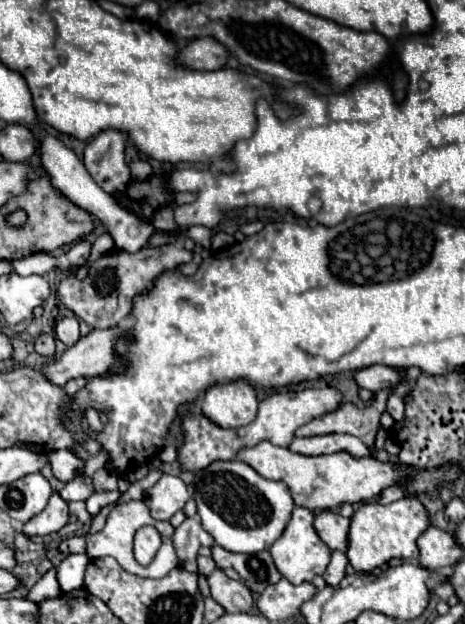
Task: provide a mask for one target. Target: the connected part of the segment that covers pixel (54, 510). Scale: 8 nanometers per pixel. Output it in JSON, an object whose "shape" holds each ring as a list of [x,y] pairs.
{"shape":[[[54,493],[46,509],[40,515],[36,515],[36,519],[30,519],[22,527],[22,533],[24,535],[48,535],[48,533],[60,531],[68,523],[68,517],[70,517],[68,503],[60,497],[60,493]]]}

